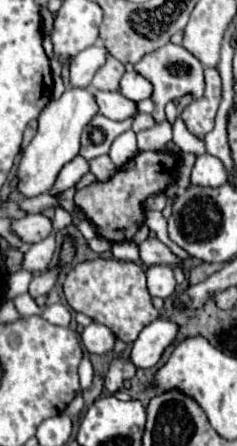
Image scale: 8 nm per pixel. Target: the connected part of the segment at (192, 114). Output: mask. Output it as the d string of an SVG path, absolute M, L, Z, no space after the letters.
M205 68L205 96L201 100L195 100L183 108L183 120L189 128L199 138L205 138L207 132L213 130L215 126L215 114L221 104L221 74L217 68Z

